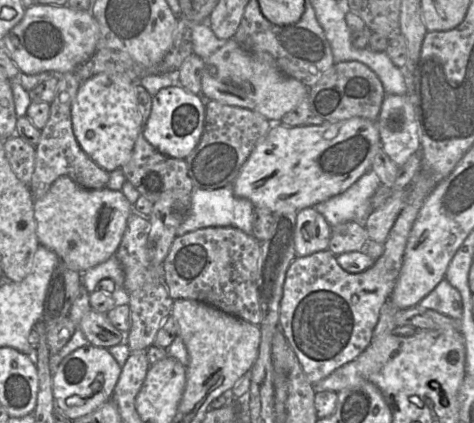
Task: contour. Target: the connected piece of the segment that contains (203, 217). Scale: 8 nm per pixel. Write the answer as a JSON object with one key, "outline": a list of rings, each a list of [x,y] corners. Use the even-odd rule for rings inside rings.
{"outline":[[[232,183],[212,190],[194,188],[191,202],[191,213],[177,228],[177,236],[206,227],[236,227],[252,235],[254,205],[235,196]]]}

